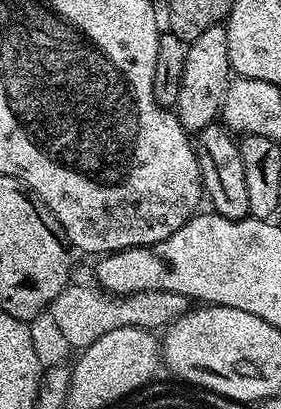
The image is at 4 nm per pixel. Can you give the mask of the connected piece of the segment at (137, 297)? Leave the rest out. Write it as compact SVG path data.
M68 284L49 306L54 322L75 351L89 348L93 343L97 343L97 339L101 339L101 335L109 335L109 331L117 331L117 327L166 330L167 326L172 325L181 315L185 315L193 305L192 298L181 295L177 291L146 289L140 293L120 295L106 292L94 284L91 284L92 286L75 284Z

